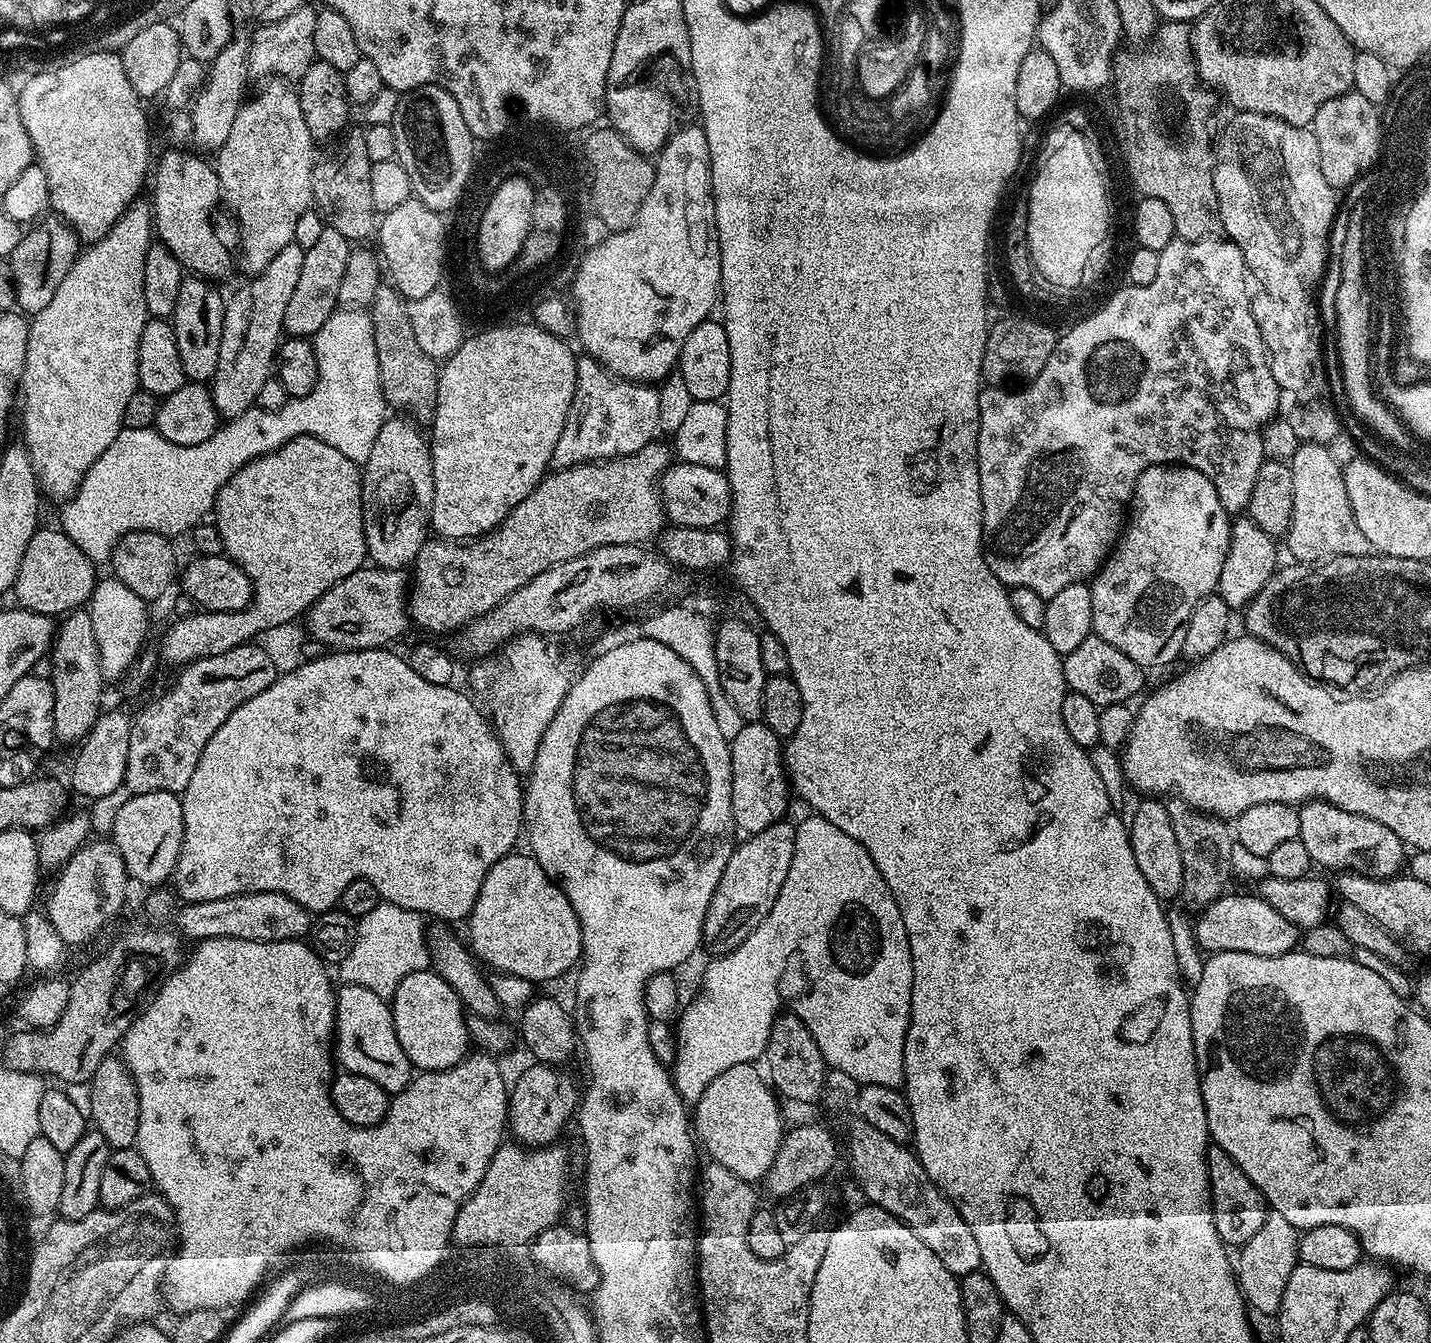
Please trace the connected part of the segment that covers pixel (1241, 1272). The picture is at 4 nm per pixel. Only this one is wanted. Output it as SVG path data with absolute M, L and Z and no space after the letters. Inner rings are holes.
M1269 1211L1266 1222L1258 1229L1250 1242L1239 1245L1240 1261L1234 1264L1236 1280L1240 1284L1240 1292L1244 1303L1253 1313L1261 1312L1264 1316L1275 1317L1282 1306L1282 1294L1286 1294L1286 1282L1290 1282L1290 1274L1296 1269L1300 1258L1301 1233L1282 1214Z

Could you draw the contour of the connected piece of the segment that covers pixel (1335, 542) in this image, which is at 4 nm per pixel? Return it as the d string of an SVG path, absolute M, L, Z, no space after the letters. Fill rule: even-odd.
M1301 443L1290 461L1294 474L1294 510L1288 527L1286 543L1300 562L1316 562L1334 556L1373 555L1366 534L1358 530L1346 494L1346 482L1341 461L1332 457L1331 447Z

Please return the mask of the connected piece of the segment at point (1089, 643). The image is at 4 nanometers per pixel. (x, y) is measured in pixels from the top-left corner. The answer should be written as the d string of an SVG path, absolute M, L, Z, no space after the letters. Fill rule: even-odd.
M1095 634L1086 638L1077 648L1070 650L1063 657L1064 682L1069 692L1082 694L1082 698L1090 698L1097 708L1102 709L1111 704L1128 704L1131 696L1140 692L1144 684L1145 669L1135 664L1118 646L1110 646L1100 636Z

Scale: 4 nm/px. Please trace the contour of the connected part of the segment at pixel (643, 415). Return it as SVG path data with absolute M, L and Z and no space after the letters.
M584 354L576 361L576 389L562 434L552 451L557 469L597 460L629 456L653 443L658 436L659 394L653 385L638 384L613 376L593 356Z

